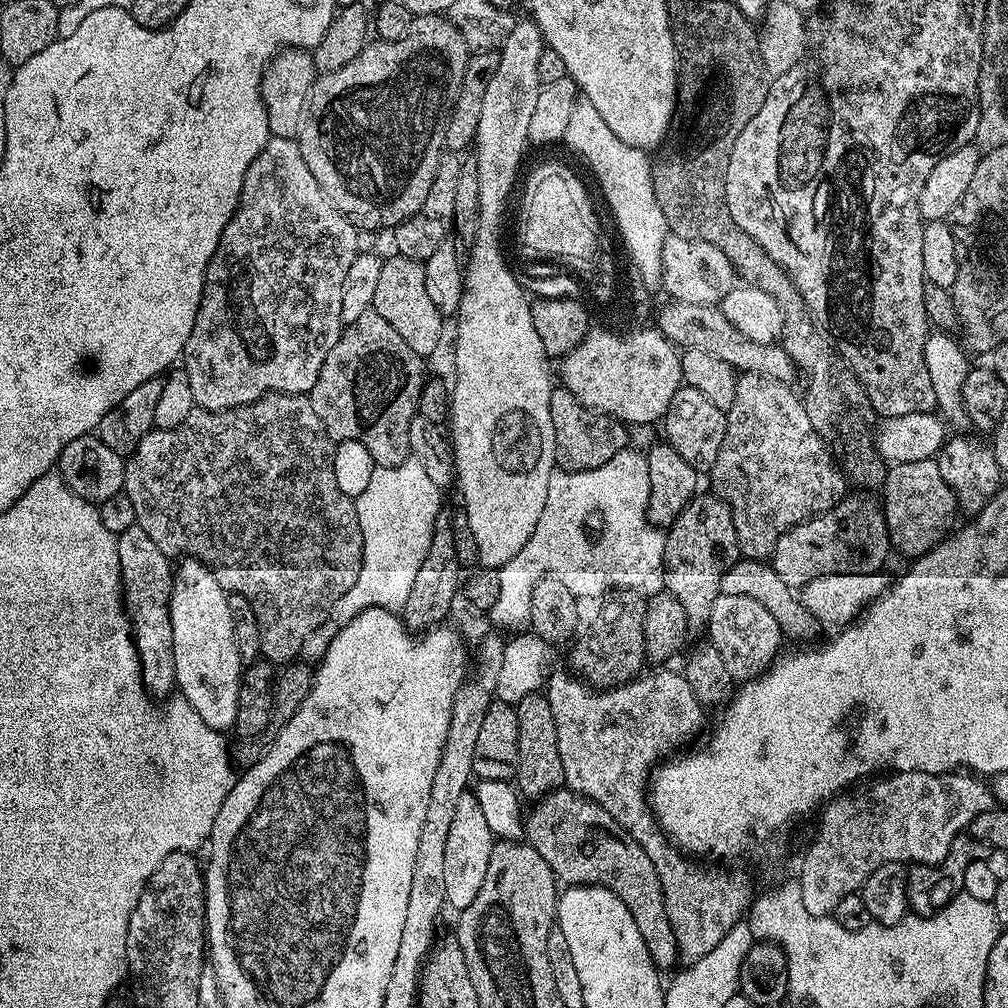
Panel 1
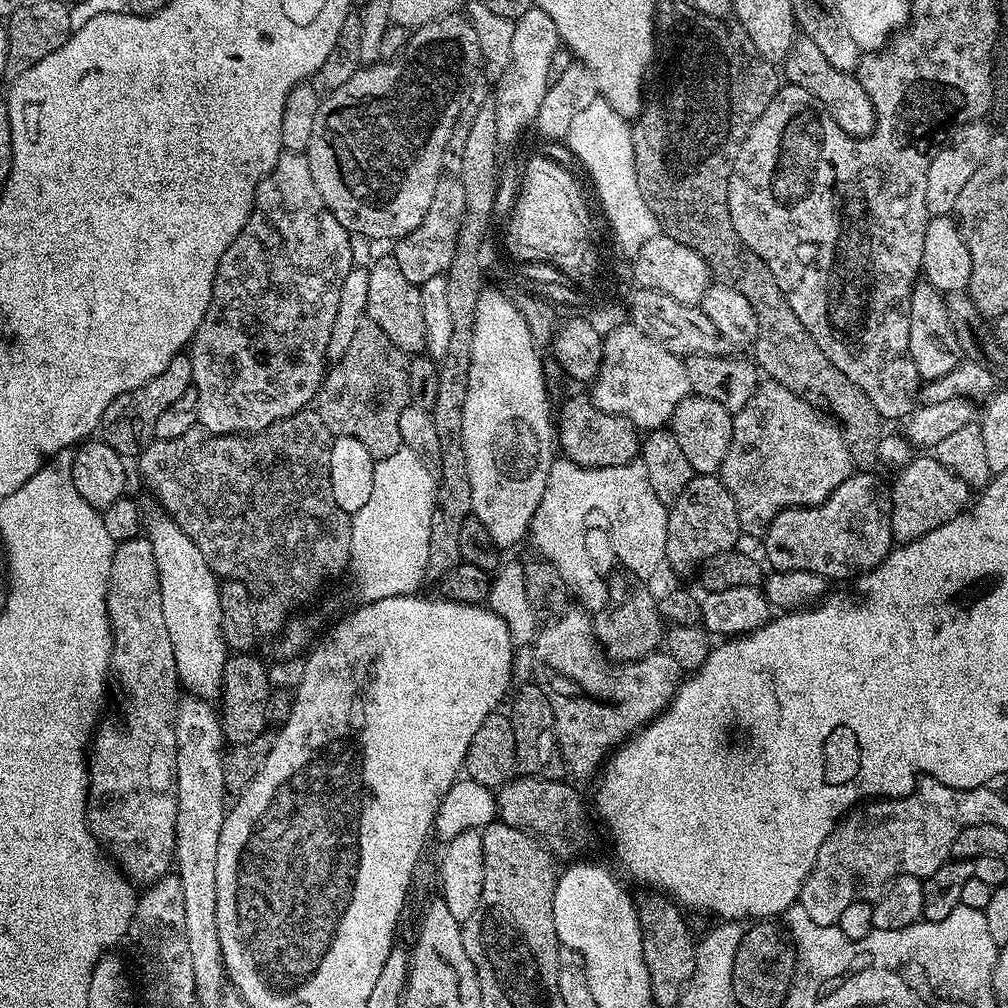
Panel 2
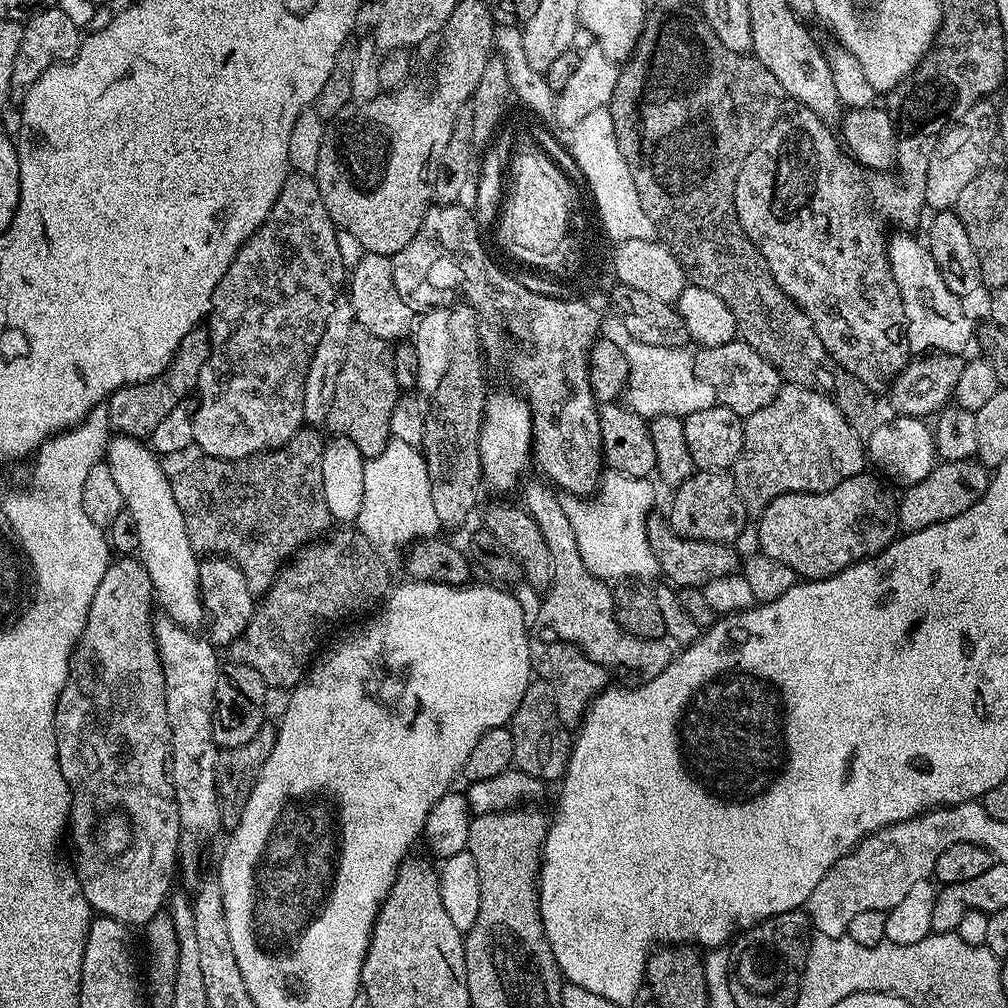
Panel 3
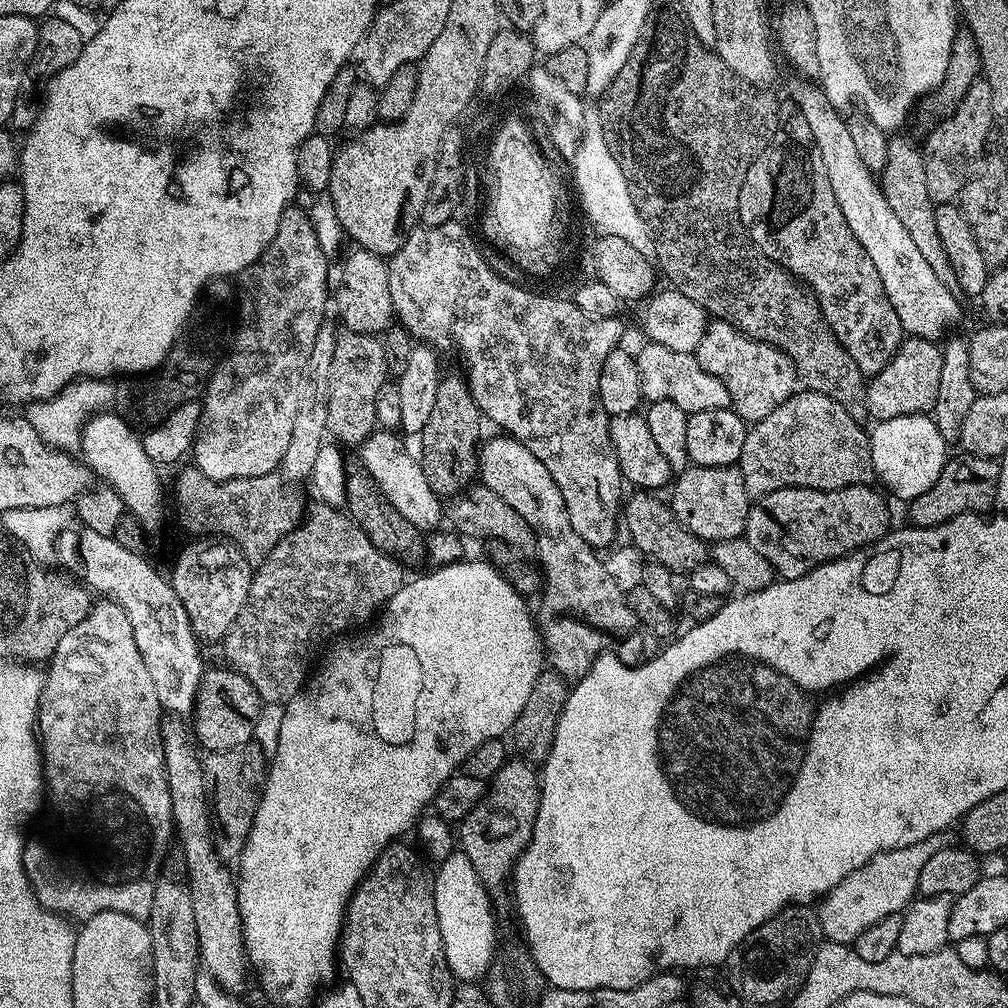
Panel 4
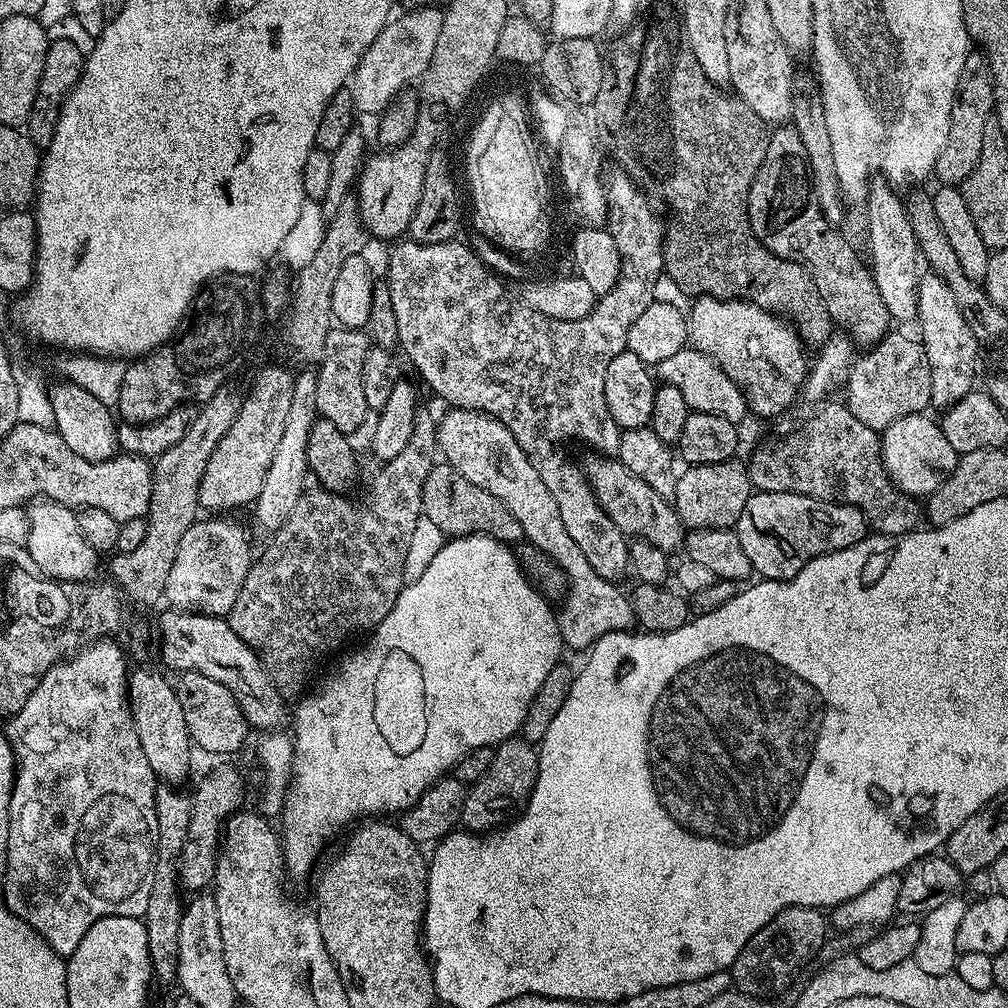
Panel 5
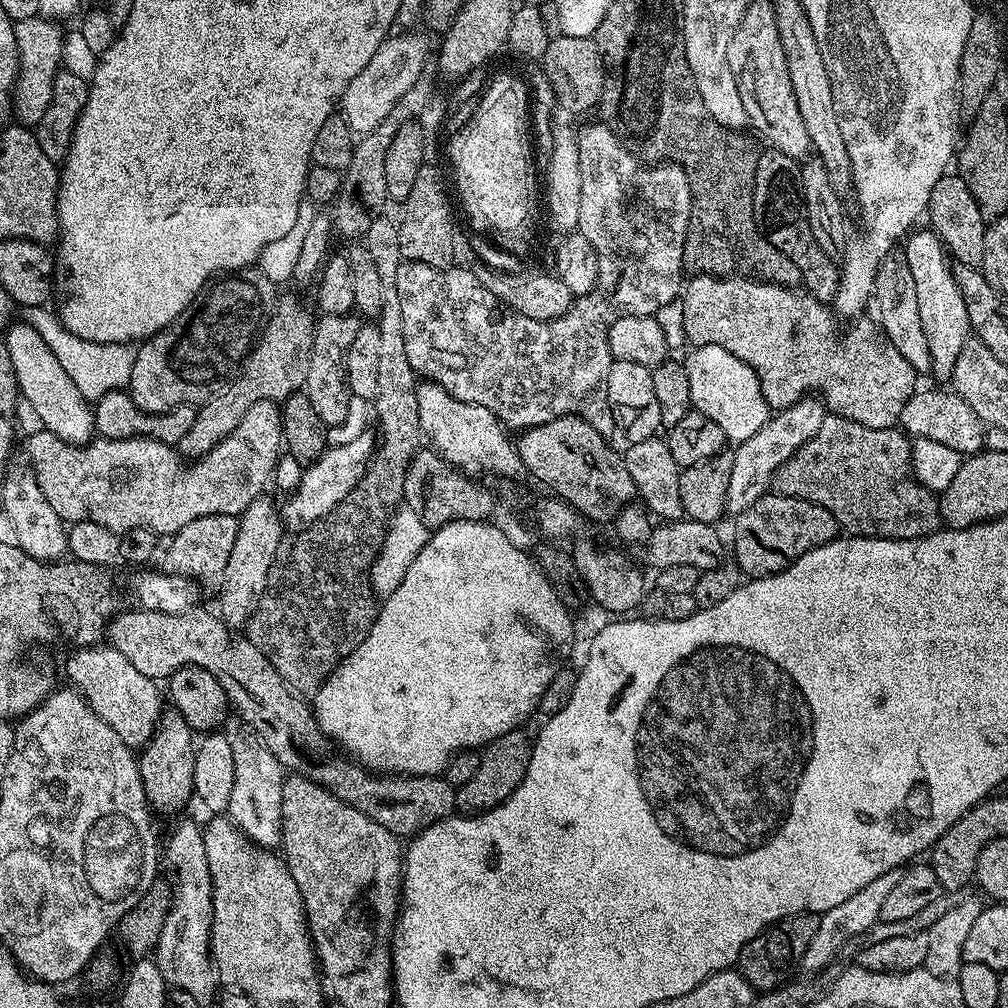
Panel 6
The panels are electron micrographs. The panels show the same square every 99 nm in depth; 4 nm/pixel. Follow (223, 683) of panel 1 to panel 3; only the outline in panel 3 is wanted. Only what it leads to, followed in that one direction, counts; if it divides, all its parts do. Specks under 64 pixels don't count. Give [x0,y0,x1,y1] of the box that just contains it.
[106,434,206,629]

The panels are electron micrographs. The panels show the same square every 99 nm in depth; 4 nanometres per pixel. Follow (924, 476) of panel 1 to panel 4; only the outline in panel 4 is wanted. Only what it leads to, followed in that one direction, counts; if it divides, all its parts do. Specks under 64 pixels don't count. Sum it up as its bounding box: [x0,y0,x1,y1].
[908,454,1000,530]

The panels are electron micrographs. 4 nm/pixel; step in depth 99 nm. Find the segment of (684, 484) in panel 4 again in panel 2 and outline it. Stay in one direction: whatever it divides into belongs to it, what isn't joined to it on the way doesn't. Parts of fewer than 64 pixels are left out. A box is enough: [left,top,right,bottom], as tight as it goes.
[664,475,742,572]

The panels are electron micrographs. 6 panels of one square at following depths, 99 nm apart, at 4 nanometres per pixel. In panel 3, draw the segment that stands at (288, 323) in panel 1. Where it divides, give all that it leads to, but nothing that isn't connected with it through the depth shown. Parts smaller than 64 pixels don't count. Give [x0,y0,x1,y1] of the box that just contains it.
[195,174,346,460]

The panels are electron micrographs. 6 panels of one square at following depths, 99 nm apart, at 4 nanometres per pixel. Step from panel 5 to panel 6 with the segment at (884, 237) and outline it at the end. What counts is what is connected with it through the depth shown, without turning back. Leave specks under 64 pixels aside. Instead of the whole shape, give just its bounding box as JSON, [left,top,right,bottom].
[874,254,932,374]

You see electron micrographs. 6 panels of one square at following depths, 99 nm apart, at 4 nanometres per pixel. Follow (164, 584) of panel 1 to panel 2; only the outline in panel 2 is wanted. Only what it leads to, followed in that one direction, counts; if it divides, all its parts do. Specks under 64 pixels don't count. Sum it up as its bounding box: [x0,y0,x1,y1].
[86,535,182,886]

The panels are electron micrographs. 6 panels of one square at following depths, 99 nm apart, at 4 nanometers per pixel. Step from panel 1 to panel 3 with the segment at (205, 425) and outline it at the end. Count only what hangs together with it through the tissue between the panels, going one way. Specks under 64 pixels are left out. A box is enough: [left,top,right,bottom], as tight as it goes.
[163,427,334,594]

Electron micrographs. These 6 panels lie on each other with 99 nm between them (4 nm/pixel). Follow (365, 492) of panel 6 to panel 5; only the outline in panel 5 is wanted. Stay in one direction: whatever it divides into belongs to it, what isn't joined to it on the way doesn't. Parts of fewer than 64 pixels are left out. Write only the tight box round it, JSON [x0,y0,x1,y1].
[226,419,438,700]

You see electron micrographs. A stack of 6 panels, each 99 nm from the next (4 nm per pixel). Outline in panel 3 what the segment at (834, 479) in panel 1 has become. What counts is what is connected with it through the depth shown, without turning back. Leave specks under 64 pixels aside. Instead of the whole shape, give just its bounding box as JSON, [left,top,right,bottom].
[730,383,866,514]

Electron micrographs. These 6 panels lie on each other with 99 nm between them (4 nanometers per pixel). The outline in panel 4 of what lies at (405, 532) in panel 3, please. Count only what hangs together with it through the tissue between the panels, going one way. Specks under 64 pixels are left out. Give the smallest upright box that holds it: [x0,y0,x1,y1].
[360,430,444,532]

